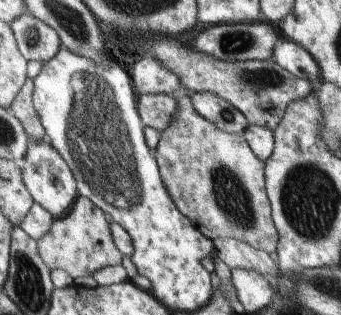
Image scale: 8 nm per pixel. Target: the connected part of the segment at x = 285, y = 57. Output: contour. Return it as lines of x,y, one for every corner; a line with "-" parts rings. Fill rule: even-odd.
284,38
277,40
271,58
279,67
296,78
313,81
313,83
320,80
317,63
313,61
313,57
303,47
295,42

